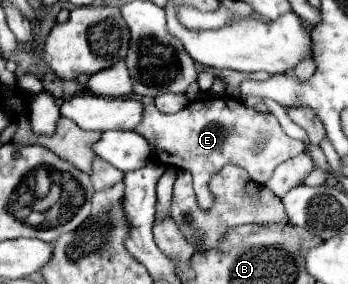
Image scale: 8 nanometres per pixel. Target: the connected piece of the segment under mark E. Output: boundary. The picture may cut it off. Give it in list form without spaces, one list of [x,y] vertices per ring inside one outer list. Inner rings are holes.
[[[229,96],[203,98],[197,102],[189,102],[189,106],[181,108],[175,114],[163,114],[155,108],[155,104],[147,102],[143,106],[141,124],[133,132],[139,132],[141,136],[145,136],[151,148],[151,158],[155,162],[191,172],[193,188],[197,194],[201,194],[199,198],[201,208],[211,206],[211,194],[209,194],[207,182],[221,166],[225,164],[241,166],[247,170],[251,180],[265,184],[281,162],[295,158],[297,154],[303,152],[303,142],[289,138],[281,130],[273,114],[263,114],[253,108],[247,108],[239,100]],[[261,134],[267,136],[267,142],[263,150],[255,154],[253,146],[257,144],[257,138]]]

